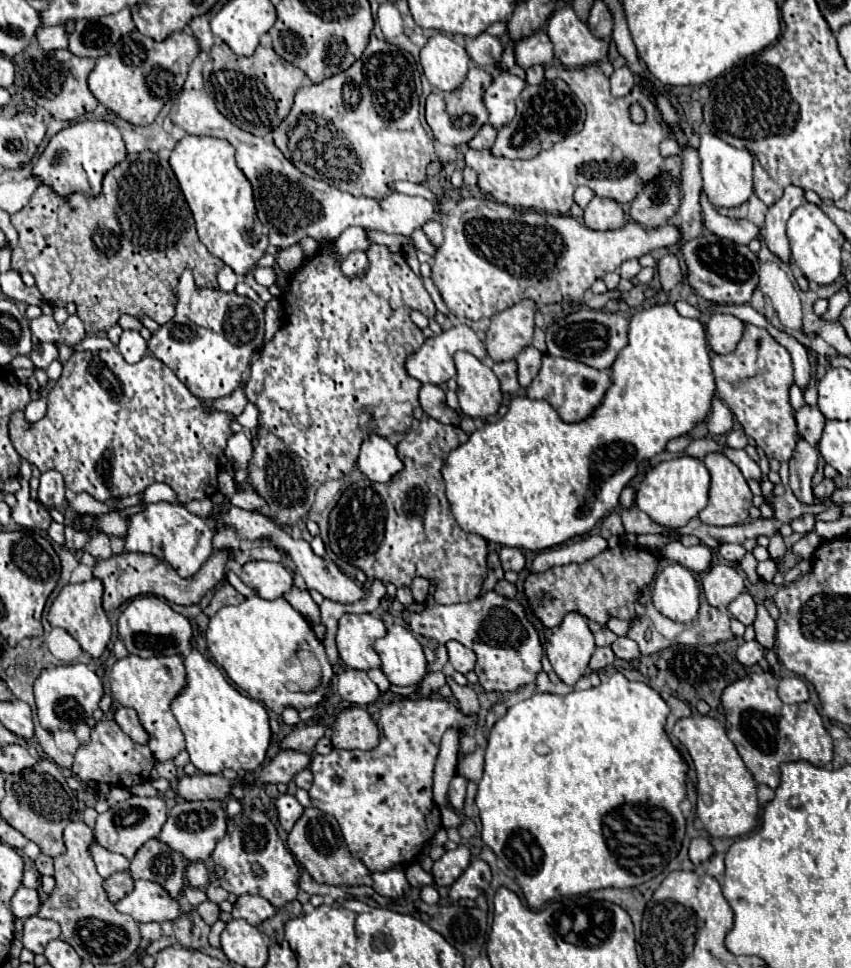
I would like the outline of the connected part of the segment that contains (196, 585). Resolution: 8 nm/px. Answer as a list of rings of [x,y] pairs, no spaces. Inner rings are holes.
[[[219,549],[215,551],[209,561],[193,575],[193,577],[179,577],[175,573],[175,569],[171,569],[171,565],[167,565],[161,559],[155,559],[151,555],[137,555],[137,553],[127,553],[127,555],[113,555],[105,561],[97,561],[97,565],[93,567],[93,575],[97,579],[103,581],[105,593],[103,593],[103,609],[105,611],[113,611],[117,609],[121,603],[137,597],[137,595],[157,595],[163,597],[171,603],[177,605],[193,605],[199,603],[203,599],[205,593],[209,593],[211,589],[215,589],[227,575],[227,563],[229,563],[229,549]]]

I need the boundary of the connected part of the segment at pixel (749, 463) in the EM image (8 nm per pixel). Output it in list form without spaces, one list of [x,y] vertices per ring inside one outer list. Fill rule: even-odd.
[[[725,447],[725,455],[729,459],[735,459],[737,467],[743,471],[745,479],[761,479],[761,469],[759,465],[745,453],[745,449],[731,449],[731,447]]]

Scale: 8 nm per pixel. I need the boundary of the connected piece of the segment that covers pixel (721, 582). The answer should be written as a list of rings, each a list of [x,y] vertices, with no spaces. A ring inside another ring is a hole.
[[[713,563],[703,575],[703,591],[711,607],[729,605],[745,589],[743,577],[725,563]]]

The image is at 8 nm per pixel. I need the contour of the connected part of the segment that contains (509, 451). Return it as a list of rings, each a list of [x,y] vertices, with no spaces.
[[[651,305],[651,307],[639,309],[633,313],[633,317],[629,321],[629,343],[625,349],[619,351],[615,363],[611,365],[611,385],[605,391],[599,407],[595,407],[595,411],[587,419],[583,419],[579,423],[565,423],[559,419],[559,415],[555,413],[555,409],[551,409],[551,405],[547,401],[529,399],[529,397],[513,397],[505,417],[501,417],[495,423],[485,423],[481,429],[477,429],[477,431],[473,431],[473,435],[469,435],[467,443],[459,445],[455,451],[449,453],[441,473],[443,473],[444,483],[447,485],[447,499],[451,503],[451,511],[463,531],[477,533],[477,535],[485,537],[489,543],[527,549],[527,551],[551,549],[551,547],[557,547],[573,537],[585,535],[597,525],[599,519],[603,519],[609,511],[613,511],[617,507],[623,487],[637,475],[639,465],[643,461],[647,461],[655,453],[663,451],[669,439],[683,435],[683,433],[689,433],[697,423],[701,423],[707,417],[707,413],[711,411],[713,395],[715,395],[715,379],[713,379],[713,369],[709,365],[709,351],[707,351],[703,325],[697,319],[681,317],[673,305]]]

